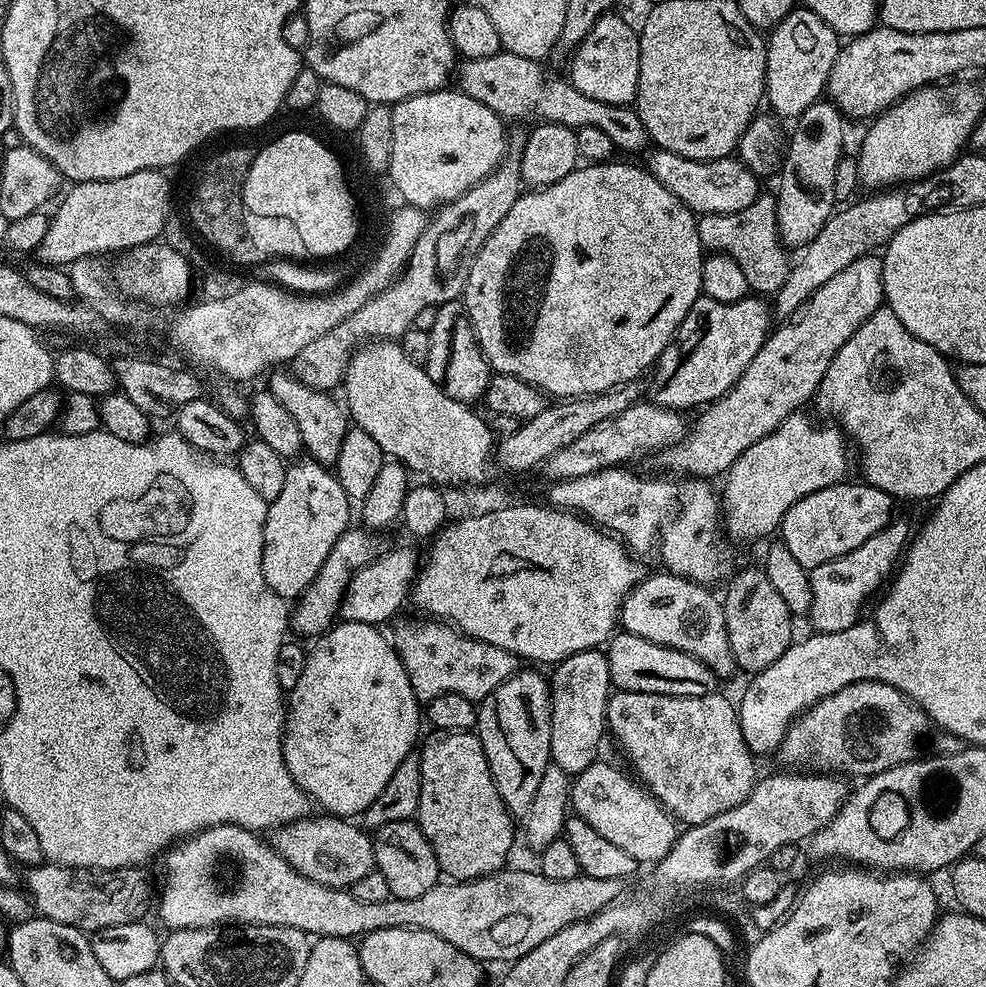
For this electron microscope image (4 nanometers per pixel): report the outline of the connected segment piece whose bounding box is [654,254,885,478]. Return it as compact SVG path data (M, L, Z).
M876 254L850 262L846 270L834 274L794 315L787 317L781 328L773 327L768 341L758 350L754 362L742 370L736 385L699 413L696 429L691 429L677 444L655 453L654 460L665 468L661 469L688 478L723 477L742 450L750 450L758 438L766 438L790 414L801 411L803 404L815 397L834 354L885 303L883 269L884 261Z

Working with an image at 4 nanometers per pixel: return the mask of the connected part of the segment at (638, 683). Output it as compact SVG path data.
M620 630L607 641L606 655L613 689L622 692L653 692L663 696L704 696L708 692L717 691L718 677L698 658L686 654L682 650L667 648L661 644L650 642L646 638L638 638L638 634Z

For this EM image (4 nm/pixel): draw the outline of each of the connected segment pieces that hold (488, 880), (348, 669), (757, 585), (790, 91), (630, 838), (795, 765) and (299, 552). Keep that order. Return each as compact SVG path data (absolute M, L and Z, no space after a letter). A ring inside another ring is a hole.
M219 824L213 828L203 828L196 835L169 847L166 852L168 861L164 864L164 889L160 892L160 920L165 924L165 929L261 924L297 928L312 938L362 938L367 932L383 928L417 928L430 934L438 934L438 938L450 942L450 946L462 950L462 954L475 960L515 962L518 958L530 954L534 946L546 942L550 934L558 934L558 930L598 914L608 904L615 904L625 895L626 884L623 880L590 878L581 874L566 878L566 882L554 882L554 878L546 878L538 870L523 872L520 868L508 866L501 871L490 873L489 876L480 876L477 880L441 882L426 890L426 894L418 894L418 898L362 902L357 896L353 896L351 891L327 888L318 882L310 882L310 878L291 868L286 858L279 856L267 839L260 839L264 838L251 832L249 828Z
M349 620L333 624L323 636L313 643L316 644L313 648L307 649L308 657L306 666L302 670L302 679L298 681L298 686L294 686L294 690L287 693L286 696L284 718L286 770L290 770L294 782L306 793L313 805L321 804L325 813L341 818L359 817L368 809L370 802L374 802L374 798L378 798L378 794L382 794L382 790L386 790L386 782L390 782L394 770L398 770L398 766L402 766L406 757L413 755L414 749L417 747L416 735L420 732L420 720L422 724L422 704L416 699L406 666L403 665L403 660L396 651L393 641L388 636L384 637L380 632L383 631L375 624L363 624Z
M763 567L744 568L734 576L727 581L728 589L722 592L726 634L730 634L737 669L741 673L744 671L748 672L747 674L755 674L778 662L778 658L782 658L782 654L786 654L788 647L793 644L794 617L786 602L782 602L779 597L778 590L774 590L774 585Z
M797 6L792 9L790 14L786 14L786 18L782 18L782 22L778 22L776 28L767 33L766 43L768 45L766 50L766 82L764 83L766 104L769 104L777 112L772 111L777 117L795 118L800 116L809 106L815 104L825 95L830 70L834 70L834 62L842 47L841 37L836 35L833 28L826 26L826 22L822 22L822 18L818 18L818 14L814 14L803 6Z
M597 762L586 766L586 770L575 773L570 808L575 815L590 822L602 838L626 850L637 865L655 866L670 854L678 835L678 824L672 813L661 806L651 792L629 776L624 776L623 770L612 764Z
M859 680L834 694L821 696L813 708L804 709L786 730L778 757L788 770L867 778L931 752L947 756L965 747L965 741L954 734L934 731L932 719L894 686Z
M300 458L289 463L282 494L278 494L278 498L270 501L264 523L262 574L266 578L266 586L270 586L270 590L274 590L274 594L278 594L284 600L295 601L312 585L339 536L350 528L348 519L351 516L354 516L353 505L346 490L342 490L342 482L338 482L335 471L311 458Z

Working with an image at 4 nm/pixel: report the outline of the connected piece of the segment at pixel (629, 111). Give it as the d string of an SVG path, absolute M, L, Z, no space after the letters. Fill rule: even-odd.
M501 50L490 58L464 60L457 67L456 83L458 82L459 91L482 102L498 113L501 119L536 117L534 119L540 122L575 129L598 126L609 135L611 144L617 151L638 152L647 149L650 142L648 132L633 107L587 98L569 79L550 78L541 66L537 59L532 60Z

